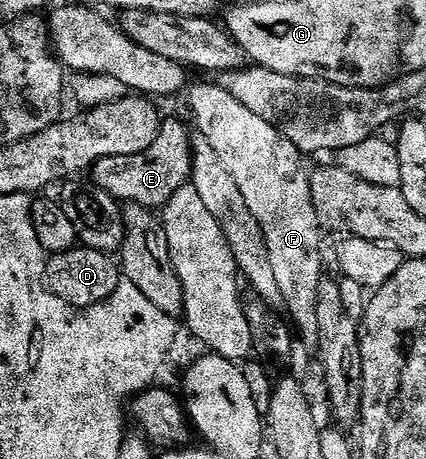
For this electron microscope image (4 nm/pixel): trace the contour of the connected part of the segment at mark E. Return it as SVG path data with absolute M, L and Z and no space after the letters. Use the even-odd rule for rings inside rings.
M169 118L163 119L156 142L152 142L152 146L148 146L148 150L131 156L100 158L96 161L92 169L92 175L94 175L92 176L92 183L119 202L139 204L151 210L161 210L166 207L166 204L172 198L172 194L176 194L176 190L182 188L189 181L191 139L192 132L189 132L180 121L169 120Z

